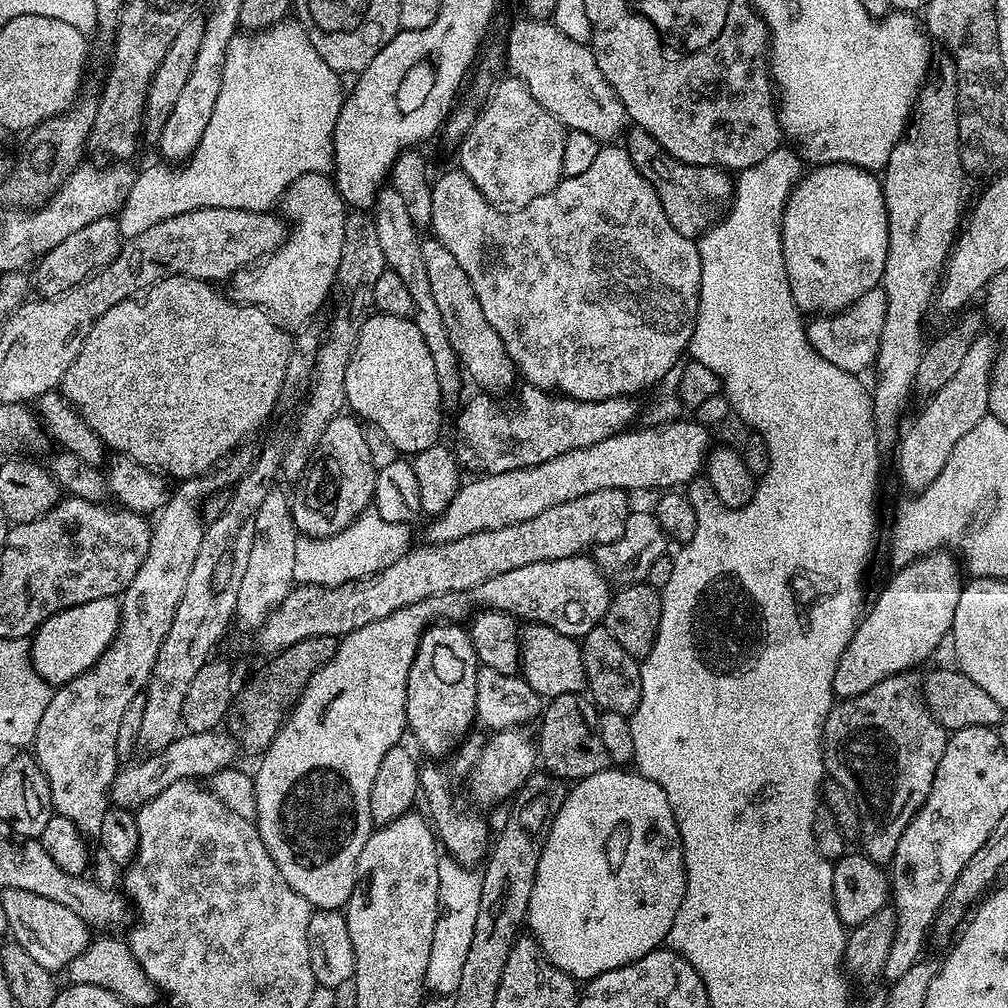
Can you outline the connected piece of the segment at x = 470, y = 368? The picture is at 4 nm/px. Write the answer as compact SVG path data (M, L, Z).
M435 238L425 239L422 243L422 258L426 261L426 275L430 278L430 291L434 294L434 303L442 313L442 322L446 326L446 334L450 334L450 346L454 346L454 354L460 360L460 367L477 384L479 391L493 397L503 397L503 392L513 391L512 383L518 380L516 363L506 354L506 346L502 346L502 338L498 338L498 330L490 326L486 313L482 310L482 302L478 302L478 294L474 294L474 282L470 282L470 274L462 270L462 266Z

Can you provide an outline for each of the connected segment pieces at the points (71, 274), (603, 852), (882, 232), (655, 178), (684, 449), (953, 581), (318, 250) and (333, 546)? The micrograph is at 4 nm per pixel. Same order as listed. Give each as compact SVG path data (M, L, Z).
M103 216L98 218L98 222L90 222L82 226L75 234L70 234L54 250L50 250L41 256L35 265L36 280L34 276L34 288L41 297L61 296L70 291L74 286L78 286L87 280L93 272L100 272L113 260L122 247L122 237L120 235L119 219Z
M610 766L598 774L590 774L590 778L575 781L569 787L566 802L562 802L562 810L558 810L558 818L554 818L554 826L550 826L546 846L542 846L542 858L538 858L538 874L534 878L534 890L530 890L526 928L540 943L544 956L551 964L558 966L558 970L562 970L573 980L587 982L598 974L606 974L610 970L618 970L622 966L638 962L638 958L661 947L667 941L670 926L674 926L678 906L682 906L682 898L685 894L684 847L680 841L678 822L674 818L674 810L670 806L668 795L664 793L662 786L658 786L658 782L650 782L650 778L641 776L639 772L625 770L620 766Z
M822 164L805 171L794 185L784 208L778 230L782 234L784 275L790 282L792 303L804 314L842 312L866 290L877 287L884 279L888 253L888 219L881 181L867 168L853 164Z
M635 126L627 129L622 147L630 154L630 162L634 162L638 174L642 174L642 178L654 186L662 202L662 210L678 234L699 238L724 219L734 191L733 177L725 169L711 164L698 166L682 162L667 152L650 134L646 134L646 130Z
M677 418L667 424L647 426L641 432L625 430L606 438L602 442L594 442L594 446L582 446L560 454L558 458L550 458L550 462L542 462L538 466L510 470L502 474L484 474L461 483L454 502L446 506L442 515L435 517L428 528L428 544L445 544L458 538L466 538L470 534L478 534L482 530L502 530L502 526L514 526L518 522L526 522L530 518L538 518L542 510L550 510L550 506L562 506L562 502L570 502L574 498L582 498L582 494L594 494L594 490L610 490L611 488L660 488L659 490L676 490L687 486L705 471L710 443L709 429L697 424L695 419Z
M932 550L916 560L911 560L909 564L897 567L895 571L896 573L889 578L888 585L877 594L872 609L870 604L863 613L860 623L856 626L856 632L849 636L847 646L841 651L838 670L832 672L831 688L837 697L866 694L866 690L882 682L882 678L890 678L899 672L915 669L915 664L930 659L932 651L943 640L945 643L949 639L954 622L954 609L958 606L958 594L962 587L962 568L957 557L948 550Z
M322 172L302 174L302 178L295 180L282 197L283 208L285 212L283 215L289 221L292 219L296 225L293 228L291 225L284 243L259 267L243 268L241 272L236 272L230 277L230 285L232 284L230 296L237 304L253 304L255 308L264 309L277 324L293 330L292 328L299 329L304 326L299 324L306 323L327 302L328 295L337 287L336 275L342 262L342 242L346 239L346 218L350 212L336 188L335 179Z
M375 510L363 512L346 530L333 536L297 535L294 546L294 578L296 584L313 584L323 588L342 586L351 580L361 580L367 576L394 566L413 547L413 529L407 524L386 522L382 514Z

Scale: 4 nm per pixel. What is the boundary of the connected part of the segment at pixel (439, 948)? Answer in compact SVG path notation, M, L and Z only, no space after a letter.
M442 858L438 862L440 883L440 917L434 930L434 942L430 950L427 987L451 997L462 978L462 966L466 954L470 954L470 941L474 938L474 922L478 922L478 902L482 902L481 873L459 864L455 858Z

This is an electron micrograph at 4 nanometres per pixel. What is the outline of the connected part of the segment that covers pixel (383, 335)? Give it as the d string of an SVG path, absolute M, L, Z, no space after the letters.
M383 314L369 316L358 334L350 366L346 366L346 404L364 424L372 424L382 430L382 434L386 434L386 438L394 442L397 453L415 454L441 439L442 397L438 386L438 373L434 371L434 358L430 358L430 350L422 339L415 319Z

